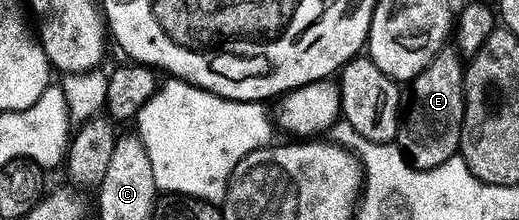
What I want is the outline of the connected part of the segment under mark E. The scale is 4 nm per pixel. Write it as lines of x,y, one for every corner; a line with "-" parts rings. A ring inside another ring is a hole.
457,47
443,48
440,55
415,78
412,88
414,105
410,108
410,117
407,115
404,120
404,135
400,140
400,148
416,170
436,170
452,157
459,155
462,146
462,127
466,121
466,68

